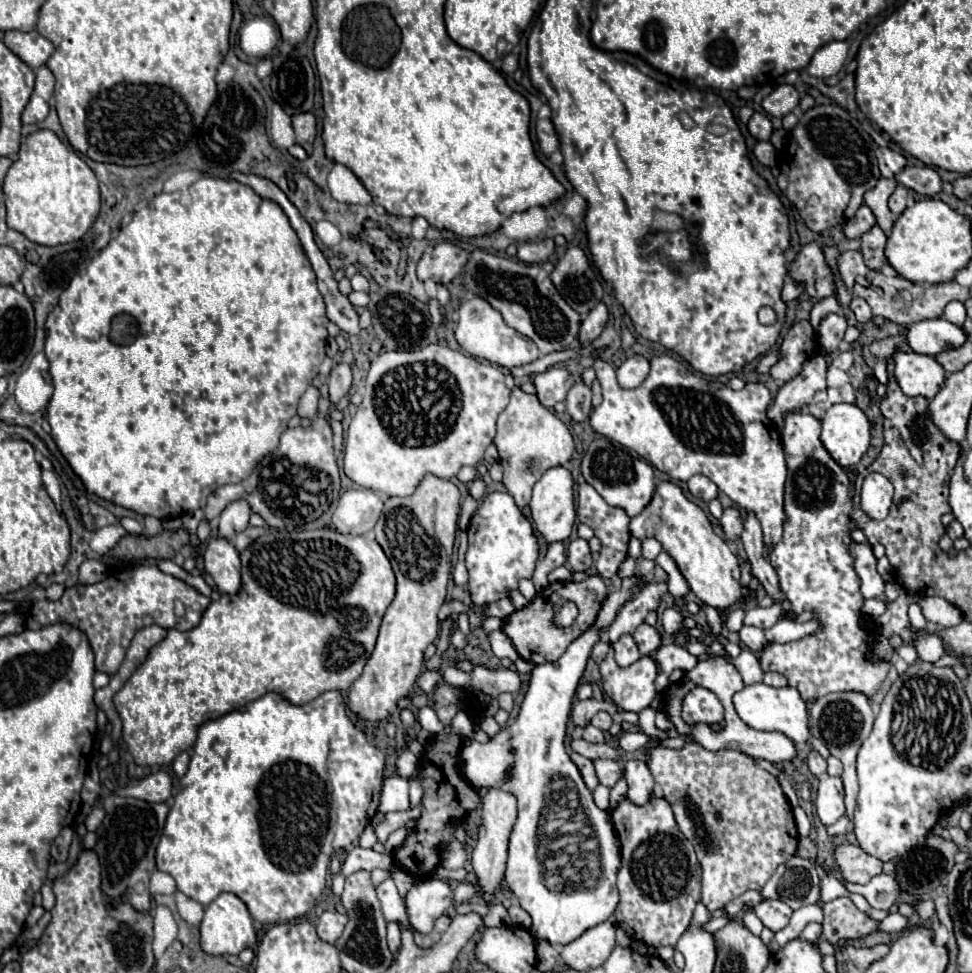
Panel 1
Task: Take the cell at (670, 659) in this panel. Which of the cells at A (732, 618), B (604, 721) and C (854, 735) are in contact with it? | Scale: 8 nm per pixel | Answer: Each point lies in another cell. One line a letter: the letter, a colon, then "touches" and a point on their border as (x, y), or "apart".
A: apart
B: apart
C: apart

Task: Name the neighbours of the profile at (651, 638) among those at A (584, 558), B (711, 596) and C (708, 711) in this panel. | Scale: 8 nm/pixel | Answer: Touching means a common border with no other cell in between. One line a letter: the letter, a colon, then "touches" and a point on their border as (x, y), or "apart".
A: apart
B: apart
C: apart

